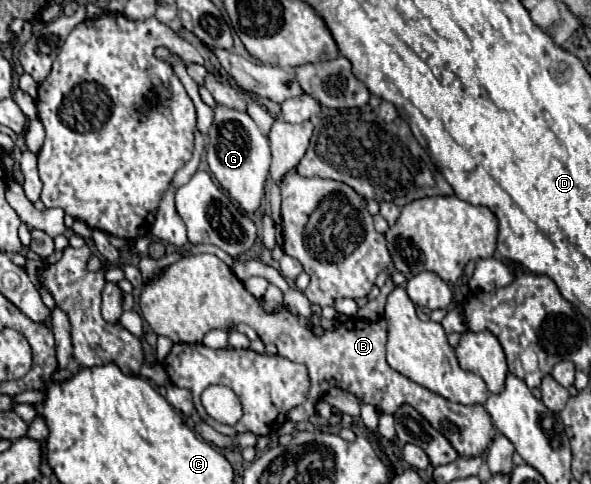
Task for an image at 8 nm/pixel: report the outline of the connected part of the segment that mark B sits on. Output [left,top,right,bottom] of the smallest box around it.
[140,254,494,458]

